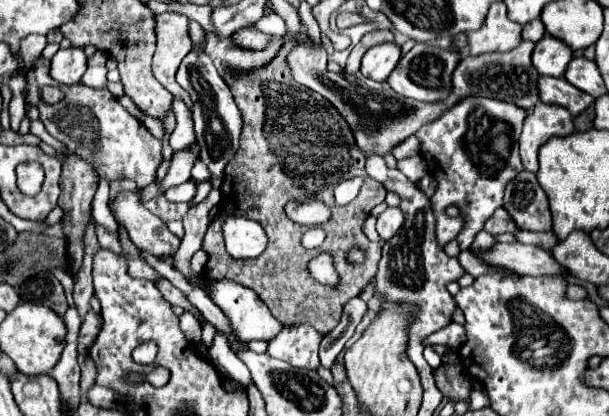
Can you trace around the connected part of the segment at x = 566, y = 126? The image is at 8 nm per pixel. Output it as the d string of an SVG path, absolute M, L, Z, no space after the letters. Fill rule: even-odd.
M537 102L535 108L527 114L523 132L519 138L519 152L523 168L537 172L537 150L551 136L569 136L573 132L573 118L567 108L557 104Z

